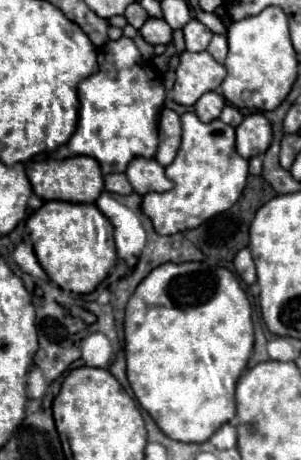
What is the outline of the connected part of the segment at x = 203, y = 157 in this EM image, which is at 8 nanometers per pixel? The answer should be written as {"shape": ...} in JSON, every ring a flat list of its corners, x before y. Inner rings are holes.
{"shape":[[195,113,181,115,183,143,175,161,165,167,165,175,175,183,171,191,147,193,143,197,143,211,153,221,159,235,175,235,185,229,195,229,207,219,231,209,243,193,247,183,247,159,235,151,235,129,215,119,201,123]]}

